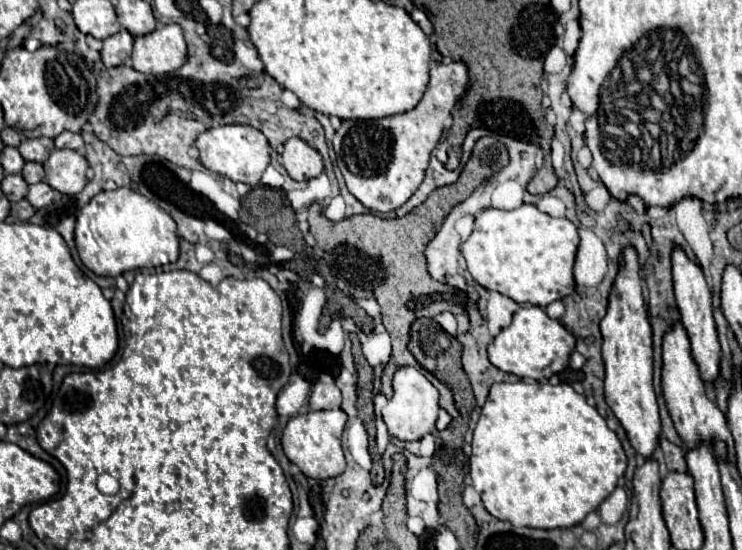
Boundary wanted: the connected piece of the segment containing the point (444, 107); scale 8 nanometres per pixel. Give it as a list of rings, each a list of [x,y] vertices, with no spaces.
[[[461,61],[451,63],[437,63],[431,67],[431,81],[427,85],[427,91],[419,105],[401,115],[391,115],[383,119],[367,119],[367,121],[343,121],[343,125],[337,129],[333,137],[333,149],[337,153],[337,167],[343,173],[343,179],[347,183],[347,189],[371,211],[375,213],[389,213],[393,209],[399,209],[421,185],[425,177],[425,169],[429,165],[431,151],[437,147],[441,135],[443,135],[443,123],[451,115],[451,109],[455,107],[457,99],[467,89],[467,65]]]

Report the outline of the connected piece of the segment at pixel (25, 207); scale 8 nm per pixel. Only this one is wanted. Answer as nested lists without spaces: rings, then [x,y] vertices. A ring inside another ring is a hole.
[[[21,199],[21,201],[15,203],[15,215],[19,219],[29,219],[33,213],[35,213],[35,209],[31,207],[31,203],[27,199]]]

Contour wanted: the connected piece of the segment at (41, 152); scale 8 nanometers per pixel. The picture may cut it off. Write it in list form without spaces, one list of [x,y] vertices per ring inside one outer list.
[[[37,137],[37,139],[25,139],[19,145],[19,153],[23,155],[25,161],[37,161],[45,163],[47,157],[55,151],[55,143],[49,137]]]

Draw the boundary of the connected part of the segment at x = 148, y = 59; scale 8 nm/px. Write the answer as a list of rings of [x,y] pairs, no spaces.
[[[161,25],[149,35],[135,37],[133,69],[163,75],[179,69],[187,61],[187,43],[179,25]]]

